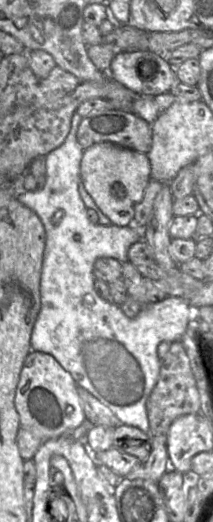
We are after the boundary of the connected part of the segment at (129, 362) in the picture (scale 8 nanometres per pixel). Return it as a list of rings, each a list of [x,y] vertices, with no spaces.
[[[74,114],[71,130],[65,142],[45,156],[46,183],[40,190],[26,191],[17,196],[26,207],[33,210],[43,223],[46,231],[46,244],[43,257],[40,300],[41,308],[31,335],[31,349],[52,355],[71,374],[76,384],[107,406],[128,426],[149,433],[146,402],[155,387],[160,373],[161,361],[157,355],[158,345],[163,342],[180,341],[188,327],[194,311],[187,300],[176,296],[166,296],[158,303],[141,307],[135,318],[128,318],[121,307],[103,300],[94,288],[94,263],[98,258],[109,257],[125,263],[129,248],[143,240],[143,229],[136,227],[94,225],[87,216],[80,193],[80,164],[84,150],[77,141],[77,131],[83,117]]]

